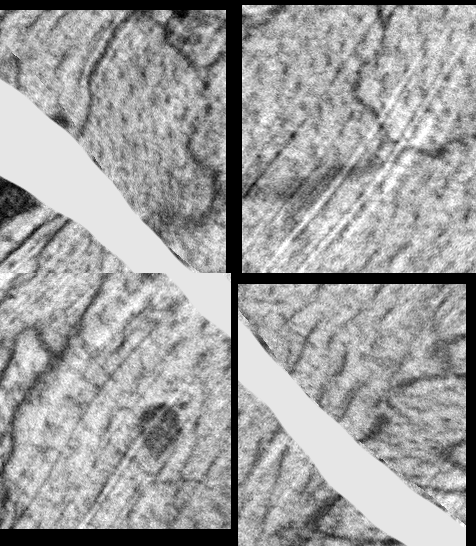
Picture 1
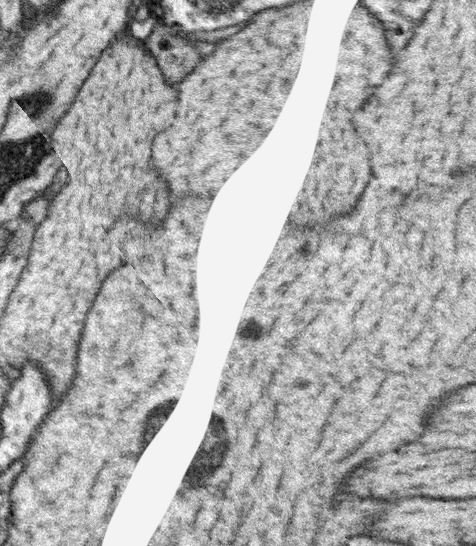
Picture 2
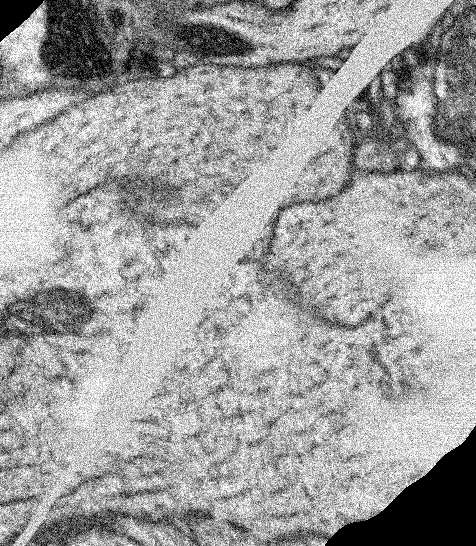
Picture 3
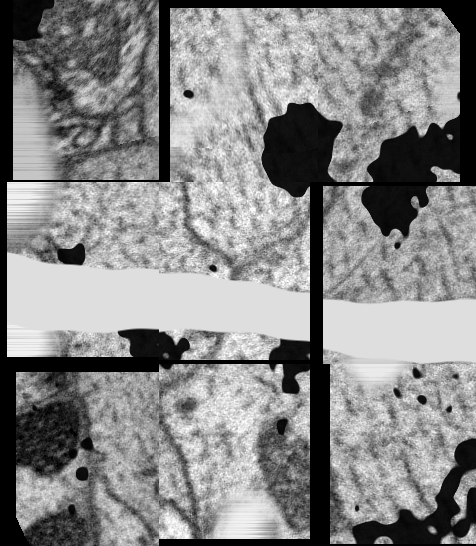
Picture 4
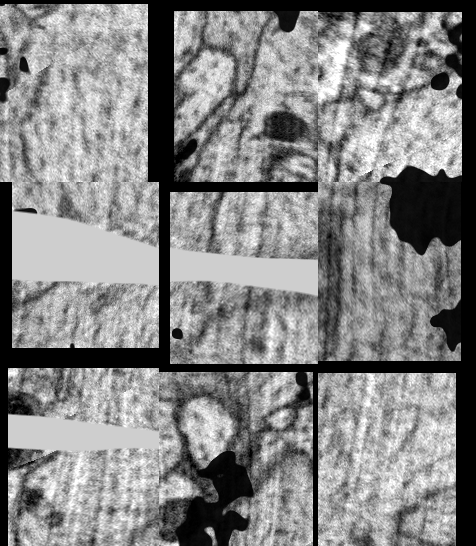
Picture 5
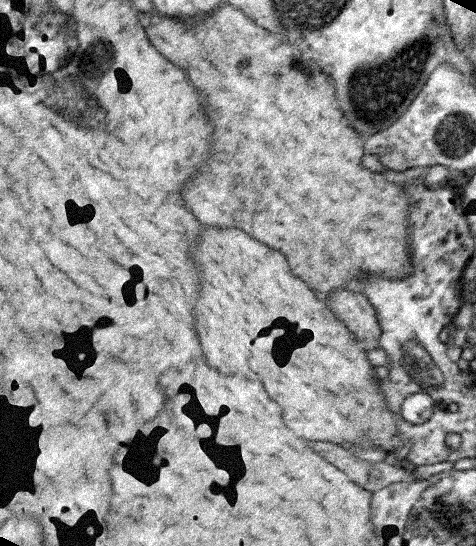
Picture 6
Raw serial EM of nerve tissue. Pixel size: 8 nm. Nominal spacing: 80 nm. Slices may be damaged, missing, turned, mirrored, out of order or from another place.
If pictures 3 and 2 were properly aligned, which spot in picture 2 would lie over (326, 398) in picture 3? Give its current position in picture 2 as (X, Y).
(392, 291)

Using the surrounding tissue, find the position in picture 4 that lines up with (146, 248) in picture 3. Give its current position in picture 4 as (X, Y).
(227, 354)

